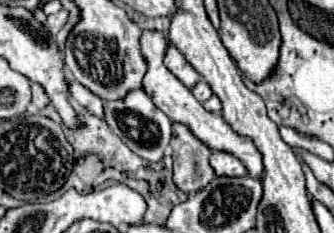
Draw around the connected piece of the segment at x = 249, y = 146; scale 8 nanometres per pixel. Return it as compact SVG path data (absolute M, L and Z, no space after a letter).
M145 29L141 33L141 55L147 61L147 73L143 77L143 83L151 83L151 101L171 119L171 121L181 121L187 123L189 129L193 131L193 135L197 139L201 139L207 147L211 147L213 151L227 151L235 157L241 159L241 163L247 167L249 175L253 179L263 179L263 155L259 153L259 149L255 147L255 143L249 137L243 137L239 133L233 131L233 127L215 113L209 113L201 107L201 103L193 97L193 93L163 65L163 49L165 49L165 35L157 29Z

